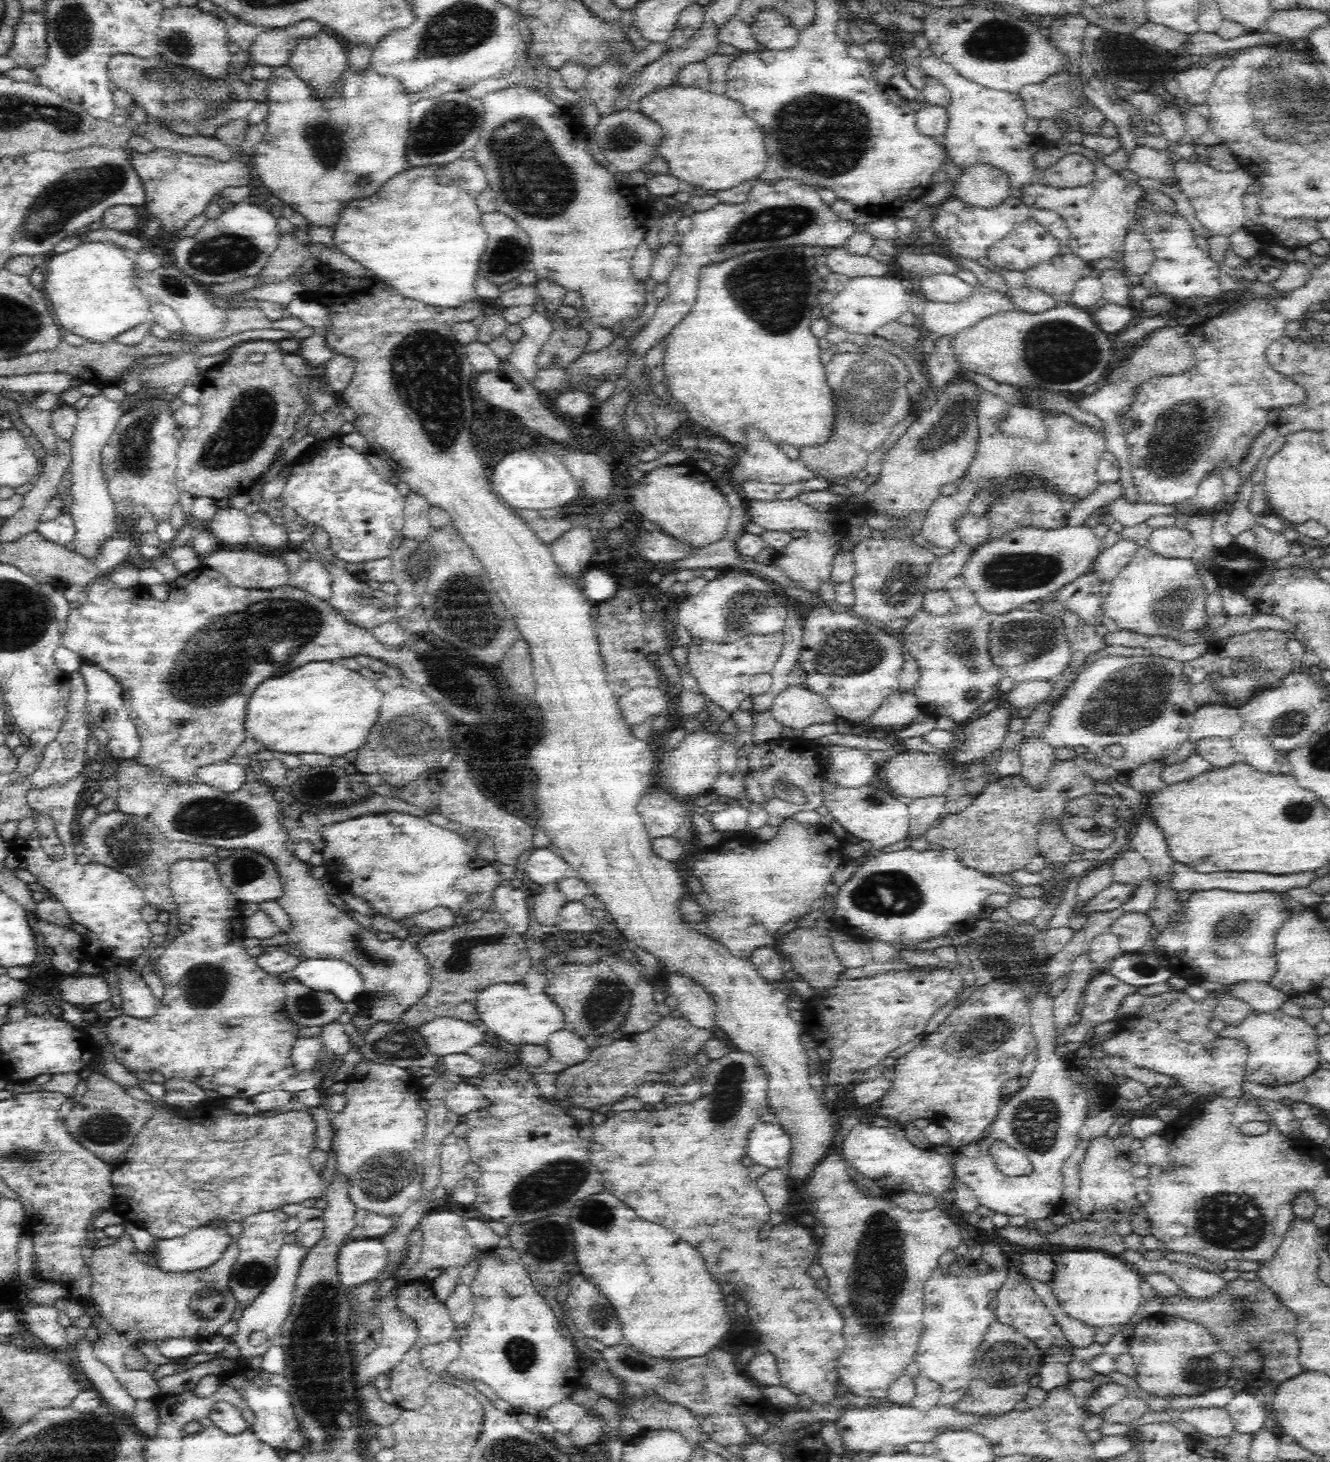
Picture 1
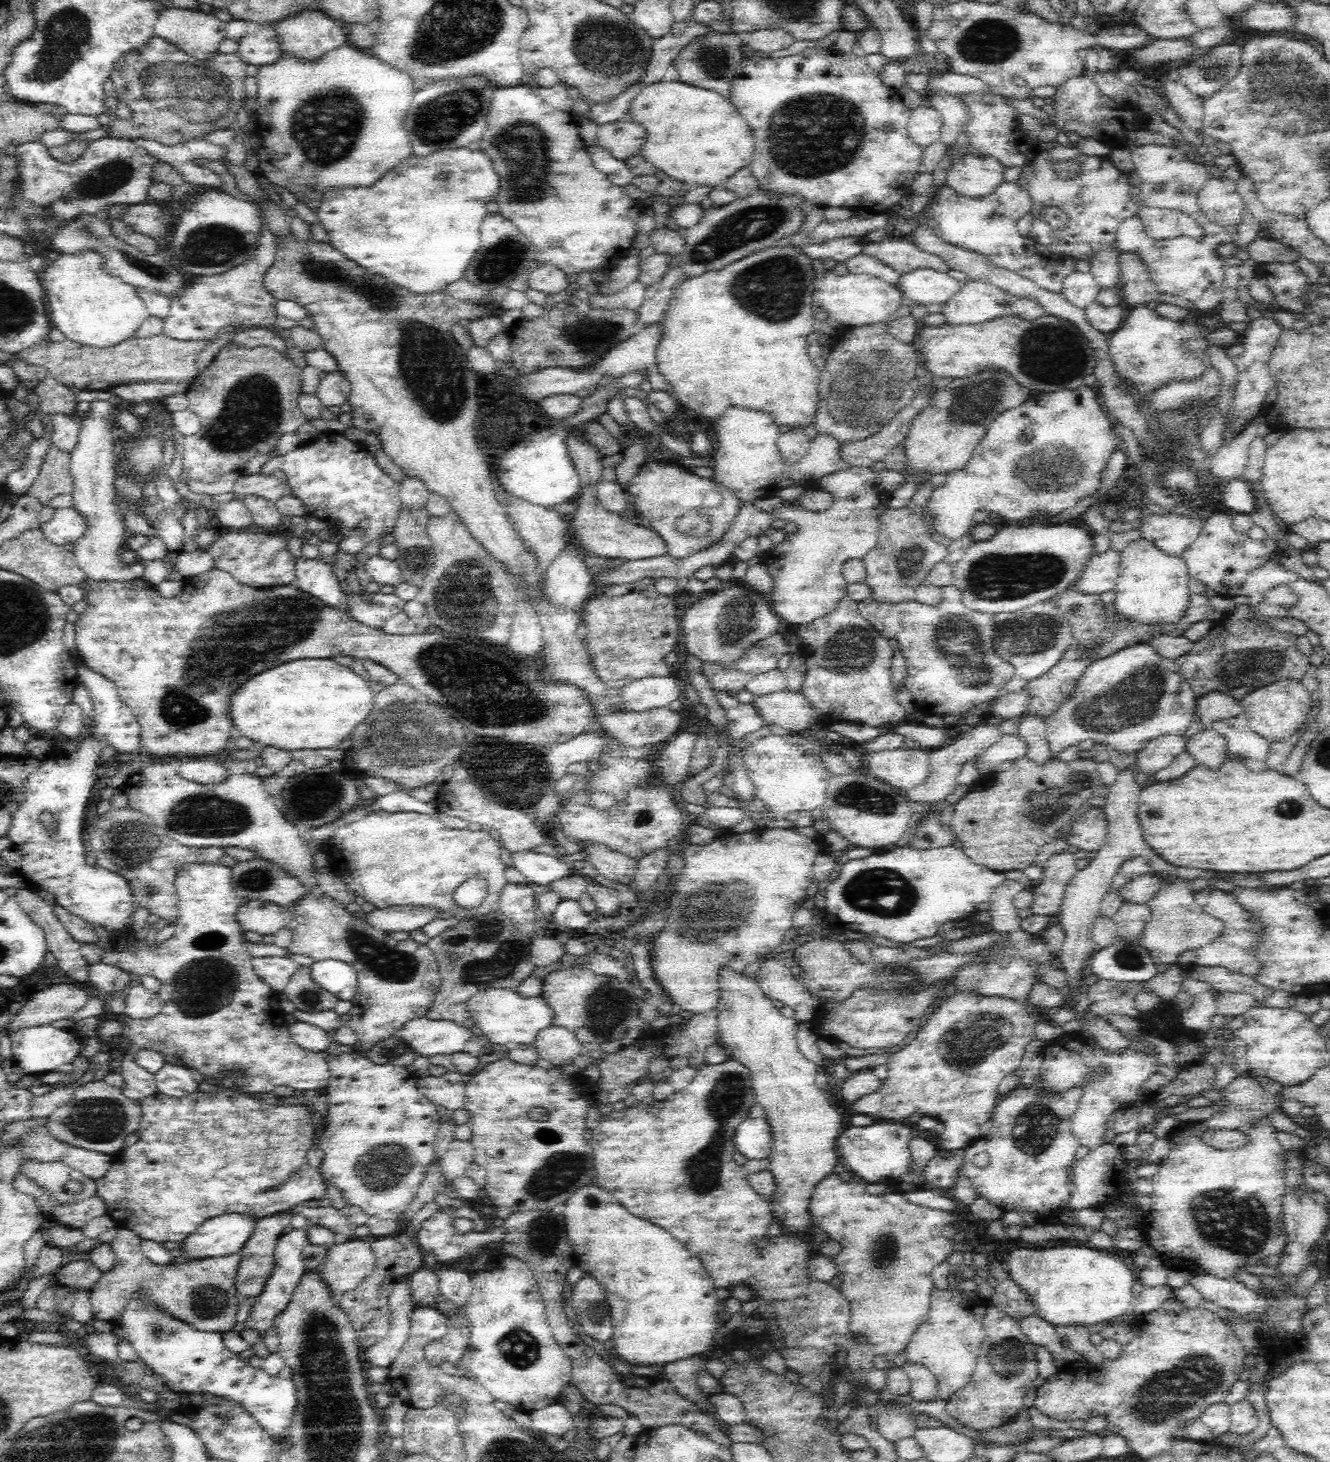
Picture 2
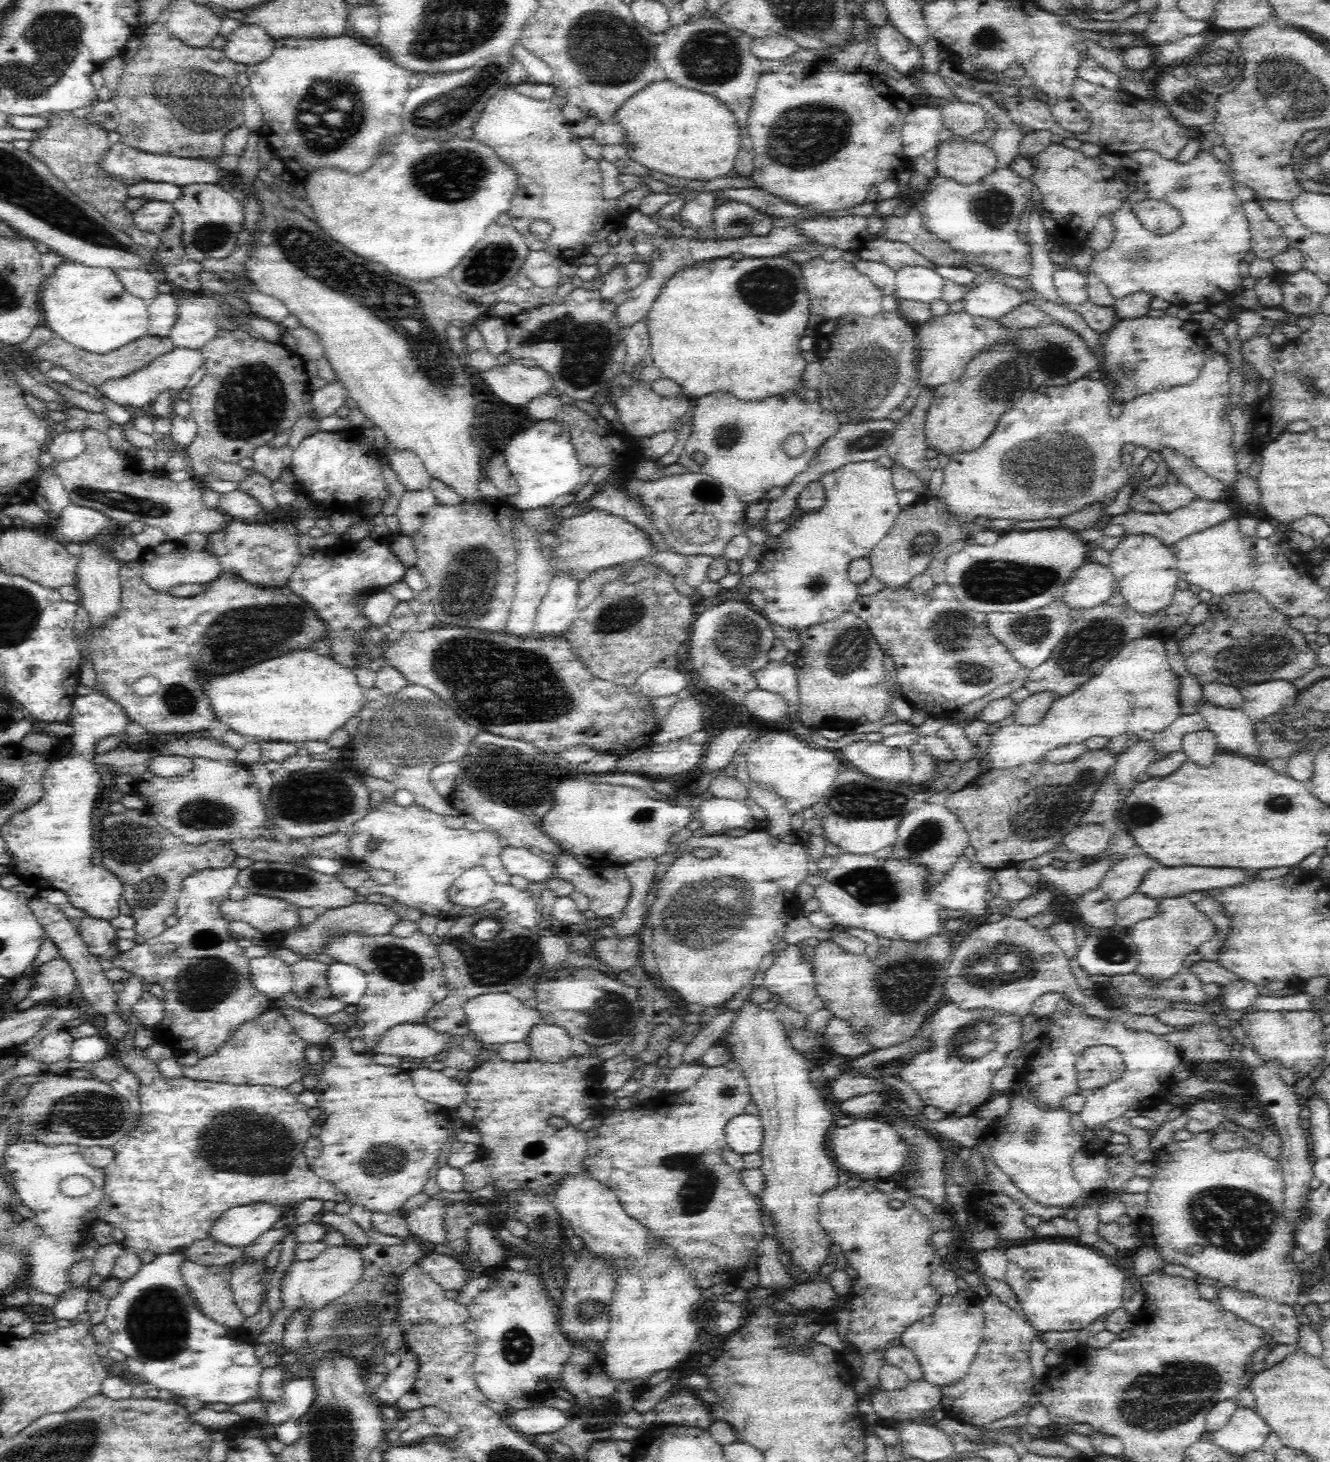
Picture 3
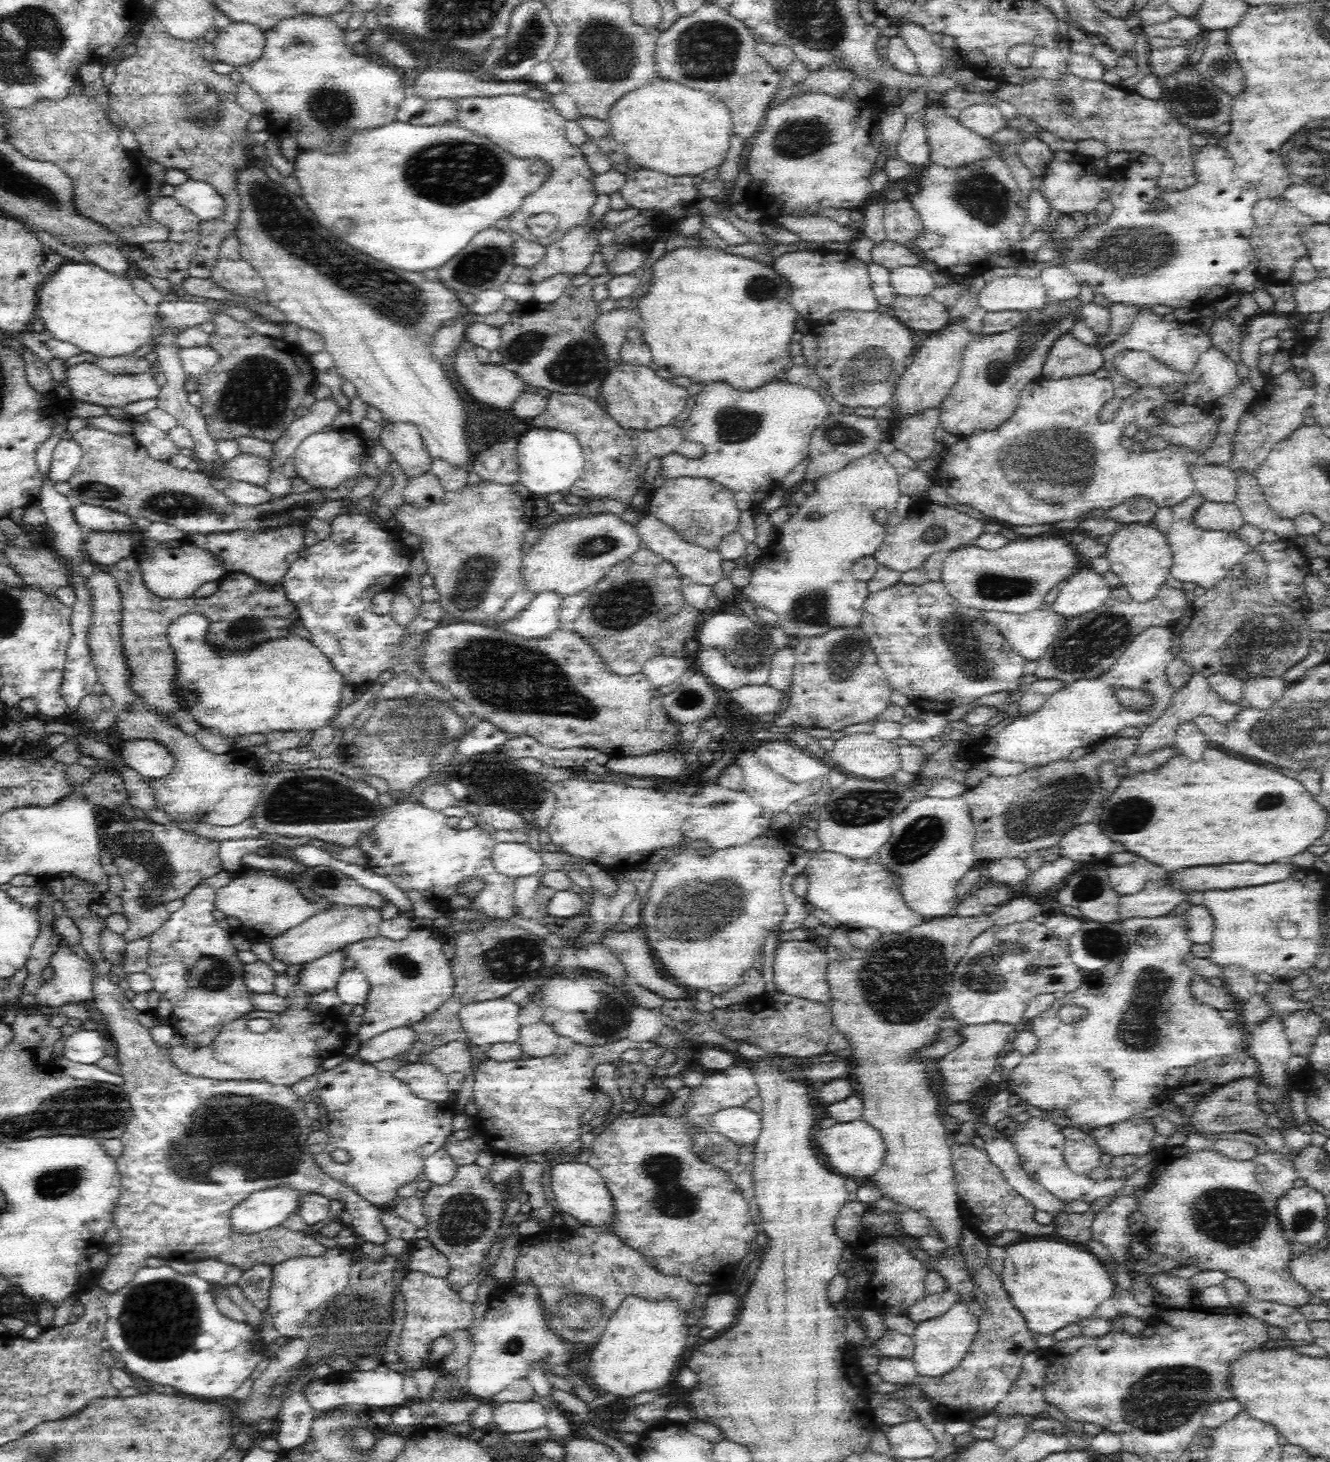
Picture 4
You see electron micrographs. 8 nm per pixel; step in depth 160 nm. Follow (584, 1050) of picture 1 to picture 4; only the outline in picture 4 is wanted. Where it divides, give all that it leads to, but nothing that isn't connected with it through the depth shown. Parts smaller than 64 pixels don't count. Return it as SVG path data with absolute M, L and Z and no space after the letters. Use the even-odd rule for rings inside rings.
M540 1021L521 1027L517 1043L522 1047L524 1055L545 1057L561 1050L558 1040L560 1035L556 1034L554 1028Z

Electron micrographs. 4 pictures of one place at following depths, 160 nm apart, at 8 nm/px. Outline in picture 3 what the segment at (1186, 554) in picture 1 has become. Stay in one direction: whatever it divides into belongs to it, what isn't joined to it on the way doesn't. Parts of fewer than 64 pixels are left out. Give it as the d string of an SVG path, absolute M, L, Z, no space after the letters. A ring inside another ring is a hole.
M1195 497L1192 502L1172 510L1172 512L1144 513L1143 511L1132 511L1121 515L1114 515L1107 518L1106 524L1116 523L1122 524L1128 535L1150 535L1162 541L1167 547L1176 544L1183 538L1190 537L1197 532L1202 532L1206 528L1212 528L1224 520L1228 520L1232 516L1232 509L1226 505L1226 501L1209 501L1206 499Z

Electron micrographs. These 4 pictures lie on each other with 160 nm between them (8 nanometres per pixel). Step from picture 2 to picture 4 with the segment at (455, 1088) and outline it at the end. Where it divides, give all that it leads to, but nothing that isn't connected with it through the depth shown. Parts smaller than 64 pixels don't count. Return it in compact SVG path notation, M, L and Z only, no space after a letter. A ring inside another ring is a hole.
M406 1064L398 1068L394 1076L405 1081L421 1099L436 1103L453 1101L447 1076L442 1075L432 1064Z

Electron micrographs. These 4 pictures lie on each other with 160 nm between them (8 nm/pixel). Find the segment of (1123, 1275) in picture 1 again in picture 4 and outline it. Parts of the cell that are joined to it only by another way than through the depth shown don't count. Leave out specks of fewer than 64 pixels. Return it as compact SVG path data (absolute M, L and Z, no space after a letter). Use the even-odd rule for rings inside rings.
M1051 1240L1023 1241L1005 1247L1003 1271L1000 1274L1004 1288L1013 1305L1022 1313L1027 1327L1035 1334L1052 1335L1058 1329L1080 1323L1094 1315L1095 1308L1113 1297L1118 1290L1114 1274L1107 1264L1090 1251L1081 1250L1076 1244Z

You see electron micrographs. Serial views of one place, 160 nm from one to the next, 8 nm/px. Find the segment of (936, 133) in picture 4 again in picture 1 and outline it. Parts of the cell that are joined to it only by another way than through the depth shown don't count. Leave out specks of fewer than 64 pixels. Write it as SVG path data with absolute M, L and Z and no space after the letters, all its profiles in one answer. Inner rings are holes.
M977 164L962 172L951 189L951 194L966 204L991 209L1010 197L1010 180L1002 170Z

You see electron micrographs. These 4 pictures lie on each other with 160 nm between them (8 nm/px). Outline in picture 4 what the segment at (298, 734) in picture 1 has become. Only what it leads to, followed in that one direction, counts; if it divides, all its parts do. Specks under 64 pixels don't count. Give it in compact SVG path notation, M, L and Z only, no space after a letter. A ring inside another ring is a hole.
M186 614L186 616L180 616L178 620L174 620L170 630L168 630L168 641L170 641L172 649L176 653L176 663L178 663L177 686L179 686L179 694L185 702L185 711L192 714L202 727L206 727L212 733L234 738L250 734L268 735L270 732L298 732L307 736L332 724L340 709L342 690L346 684L344 677L332 667L330 660L316 646L313 646L312 641L306 641L304 638L294 635L278 638L278 640L266 640L266 642L258 644L258 648L252 648L252 650L246 650L246 652L224 652L224 650L214 650L208 644L208 640L205 638L208 626L208 622L200 614Z

